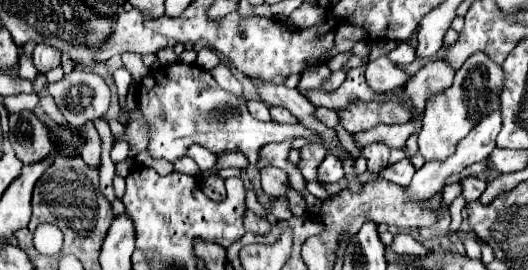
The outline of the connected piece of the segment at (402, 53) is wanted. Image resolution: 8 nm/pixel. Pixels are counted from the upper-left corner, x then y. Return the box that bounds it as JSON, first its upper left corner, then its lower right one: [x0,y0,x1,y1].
[387,44,415,64]

